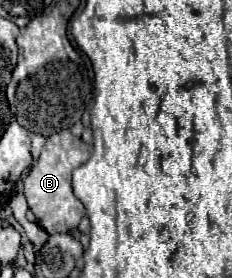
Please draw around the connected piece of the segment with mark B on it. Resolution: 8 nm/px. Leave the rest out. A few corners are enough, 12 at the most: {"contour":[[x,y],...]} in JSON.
{"contour":[[70,130],[48,138],[24,194],[48,234],[86,214],[72,194],[74,168],[92,146]]}

